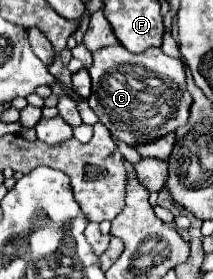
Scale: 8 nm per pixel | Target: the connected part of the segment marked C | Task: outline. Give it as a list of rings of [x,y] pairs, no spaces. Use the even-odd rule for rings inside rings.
[[[122,45],[104,47],[102,51],[94,53],[90,77],[90,109],[98,115],[100,123],[110,129],[110,133],[130,147],[168,135],[188,119],[192,97],[186,91],[184,65],[182,61],[164,55],[160,47],[150,47],[138,55],[130,53]]]

